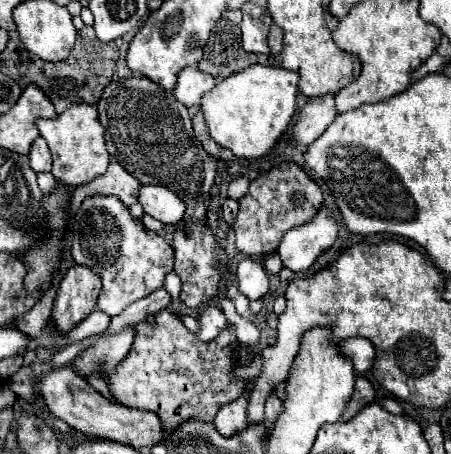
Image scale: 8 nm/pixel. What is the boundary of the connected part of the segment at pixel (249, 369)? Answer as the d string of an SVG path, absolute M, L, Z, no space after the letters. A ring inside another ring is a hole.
M257 354L249 366L232 368L232 374L234 374L234 380L254 380L254 378L260 376L261 369L262 357L260 354Z

